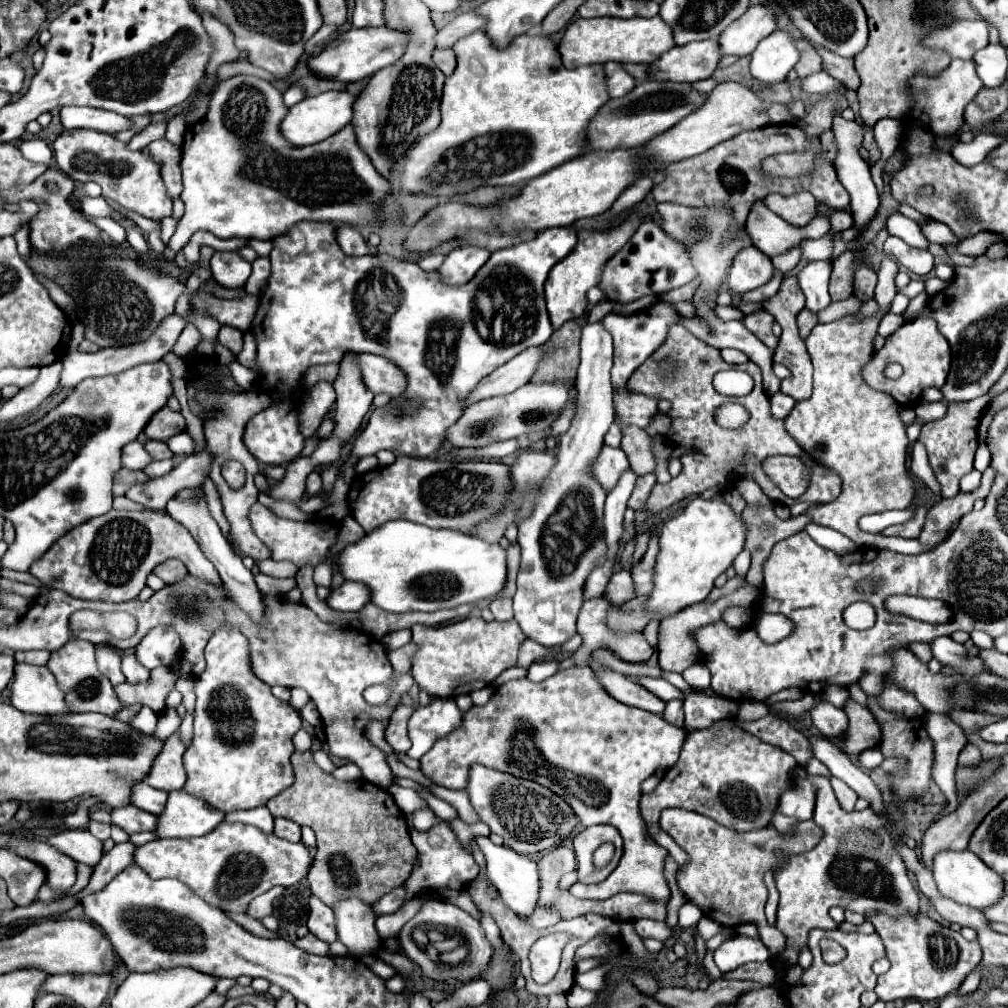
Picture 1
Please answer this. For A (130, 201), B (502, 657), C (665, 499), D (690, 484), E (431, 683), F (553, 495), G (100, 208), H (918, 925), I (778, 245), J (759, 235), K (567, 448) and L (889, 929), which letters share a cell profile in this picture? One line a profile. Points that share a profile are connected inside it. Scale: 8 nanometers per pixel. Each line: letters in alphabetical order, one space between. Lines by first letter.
A
B E
C D
F K
G
H L
I J

